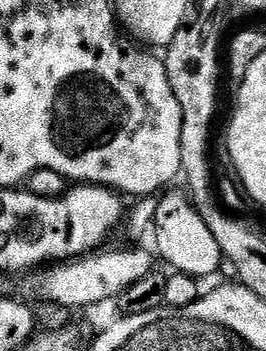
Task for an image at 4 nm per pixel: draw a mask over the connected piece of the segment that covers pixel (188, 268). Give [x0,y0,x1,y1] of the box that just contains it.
[153,191,223,278]

